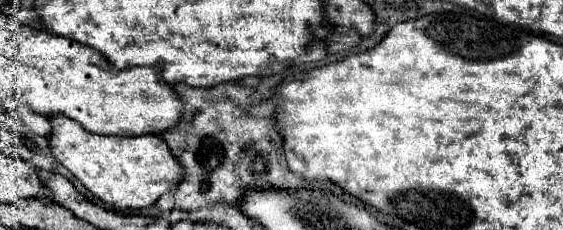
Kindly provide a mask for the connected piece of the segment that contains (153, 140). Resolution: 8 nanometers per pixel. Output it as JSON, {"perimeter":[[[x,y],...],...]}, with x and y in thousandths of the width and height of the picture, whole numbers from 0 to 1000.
{"perimeter":[[[92,509],[89,543],[92,578],[85,596],[85,622],[92,674],[121,743],[128,743],[163,848],[210,917],[263,900],[281,874],[288,839],[313,822],[313,804],[320,796],[320,717],[313,717],[313,691],[306,683],[298,630],[281,587],[167,587],[146,561],[146,543],[135,543],[135,526],[121,526],[117,509]]]}

